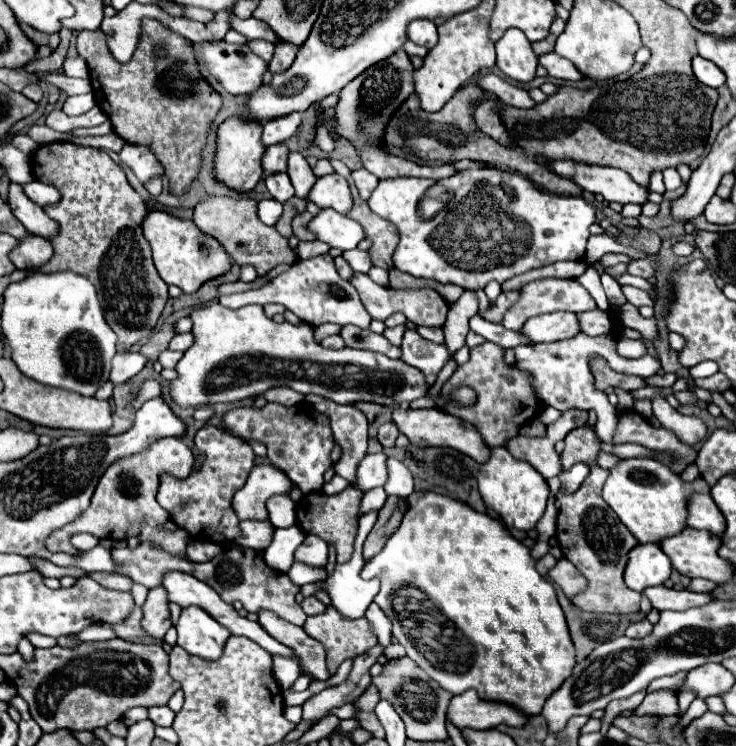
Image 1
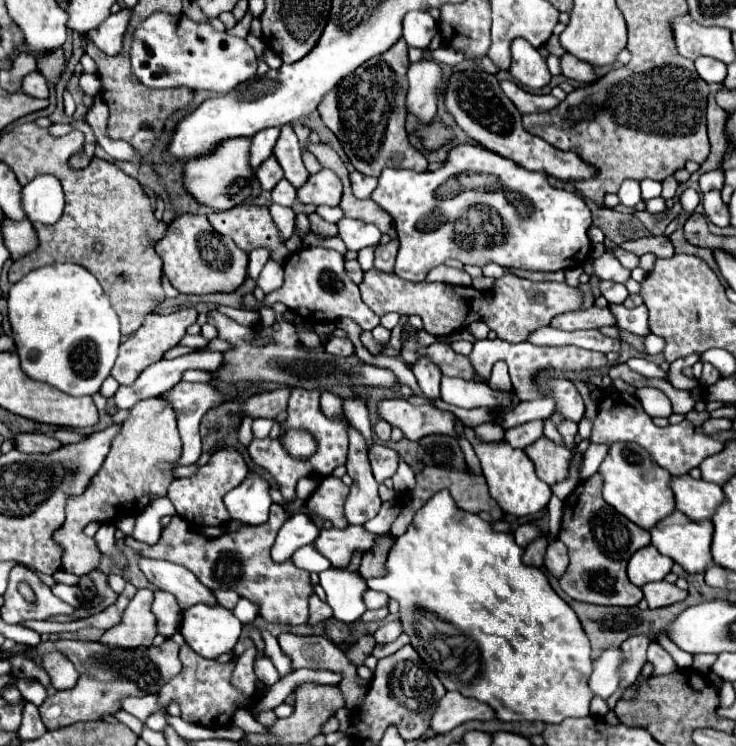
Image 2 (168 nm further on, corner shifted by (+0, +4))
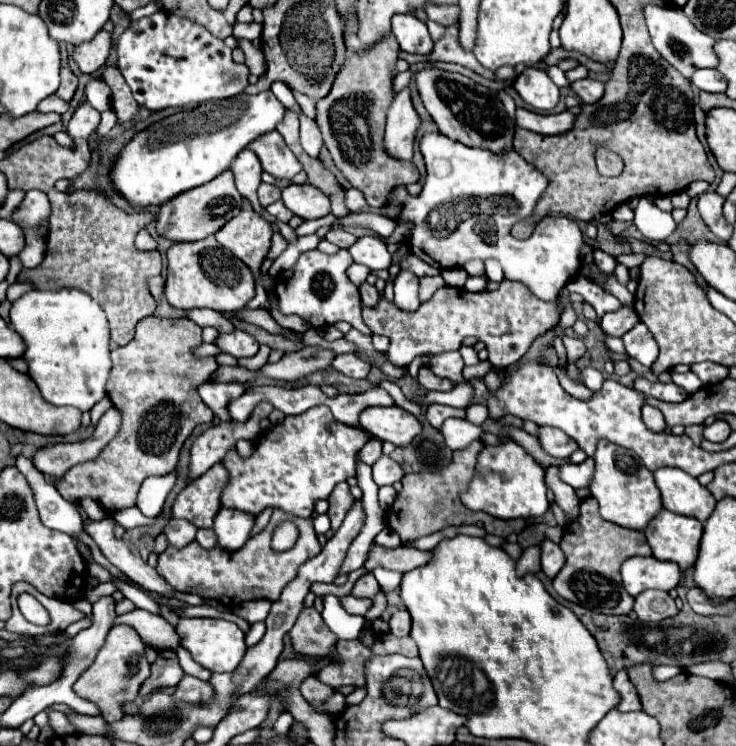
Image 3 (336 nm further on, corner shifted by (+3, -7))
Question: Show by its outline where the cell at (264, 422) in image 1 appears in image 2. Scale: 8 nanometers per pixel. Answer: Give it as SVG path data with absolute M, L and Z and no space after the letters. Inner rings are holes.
M290 430L284 434L282 438L284 448L292 454L292 456L300 456L302 460L312 456L316 452L316 442L308 432L300 432L300 430Z

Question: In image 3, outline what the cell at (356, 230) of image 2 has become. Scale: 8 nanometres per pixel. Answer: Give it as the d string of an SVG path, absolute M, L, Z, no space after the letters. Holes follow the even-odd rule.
M359 237L347 251L355 263L367 265L369 269L389 269L391 265L391 253L377 237Z

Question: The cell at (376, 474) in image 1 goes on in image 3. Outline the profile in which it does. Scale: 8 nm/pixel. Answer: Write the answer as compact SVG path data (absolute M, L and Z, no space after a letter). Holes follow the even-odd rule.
M383 455L379 461L373 465L373 481L383 487L383 485L393 485L395 481L401 481L403 471L401 467L387 455Z

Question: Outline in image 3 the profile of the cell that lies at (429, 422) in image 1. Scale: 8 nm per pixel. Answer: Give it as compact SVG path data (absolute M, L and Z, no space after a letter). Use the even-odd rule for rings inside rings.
M401 407L365 409L359 421L369 435L381 441L391 441L397 447L407 447L421 433L421 423Z

